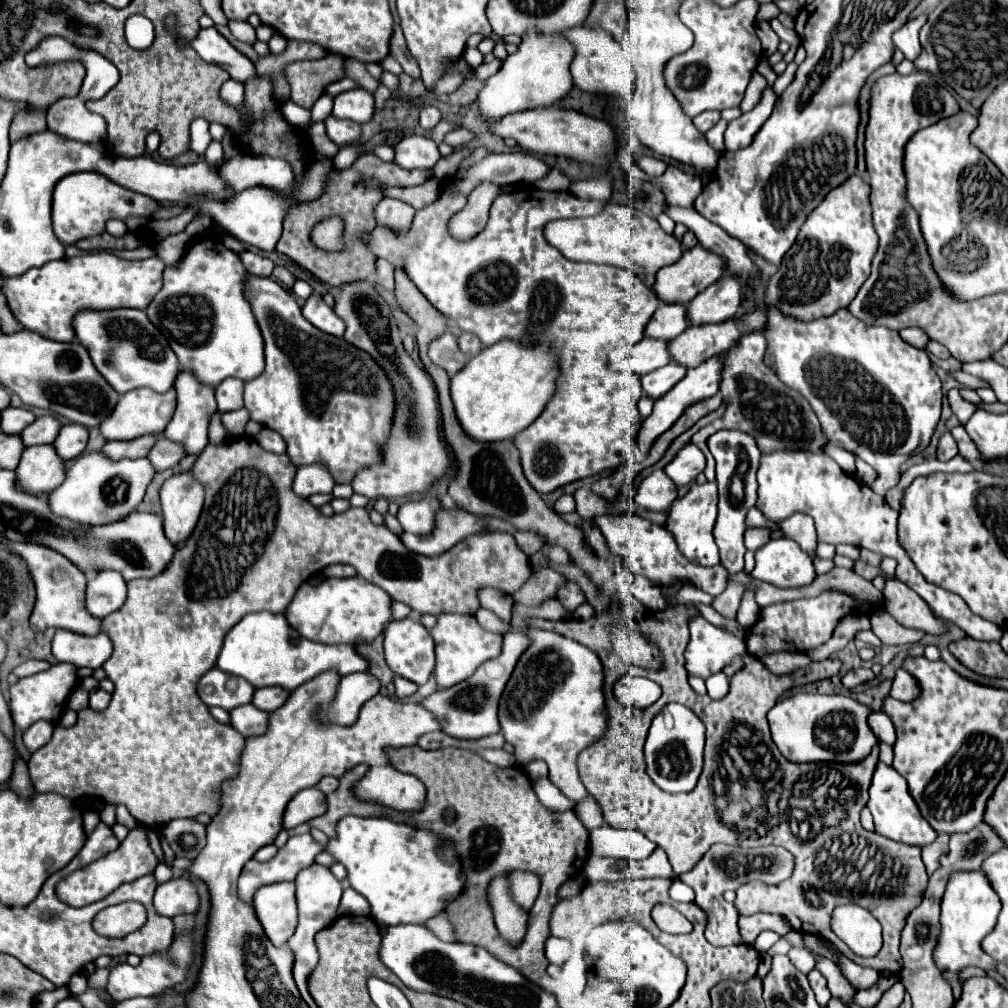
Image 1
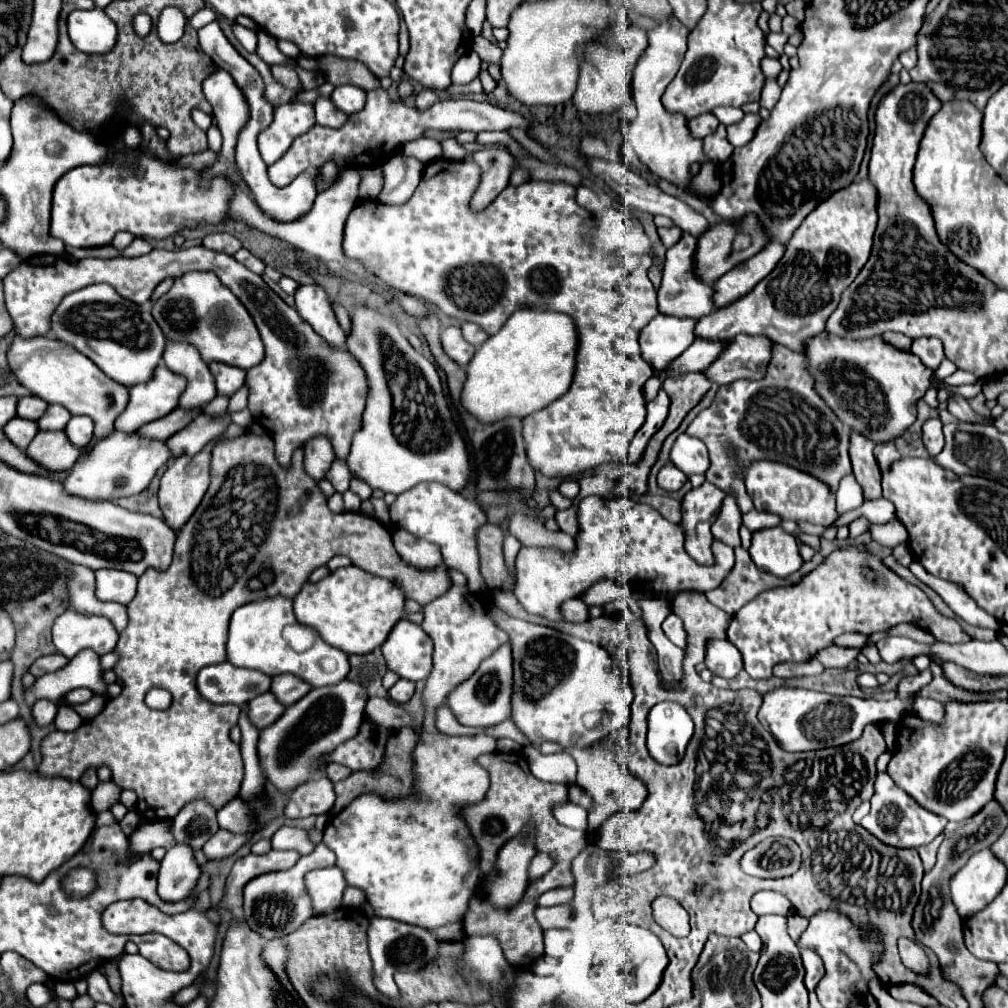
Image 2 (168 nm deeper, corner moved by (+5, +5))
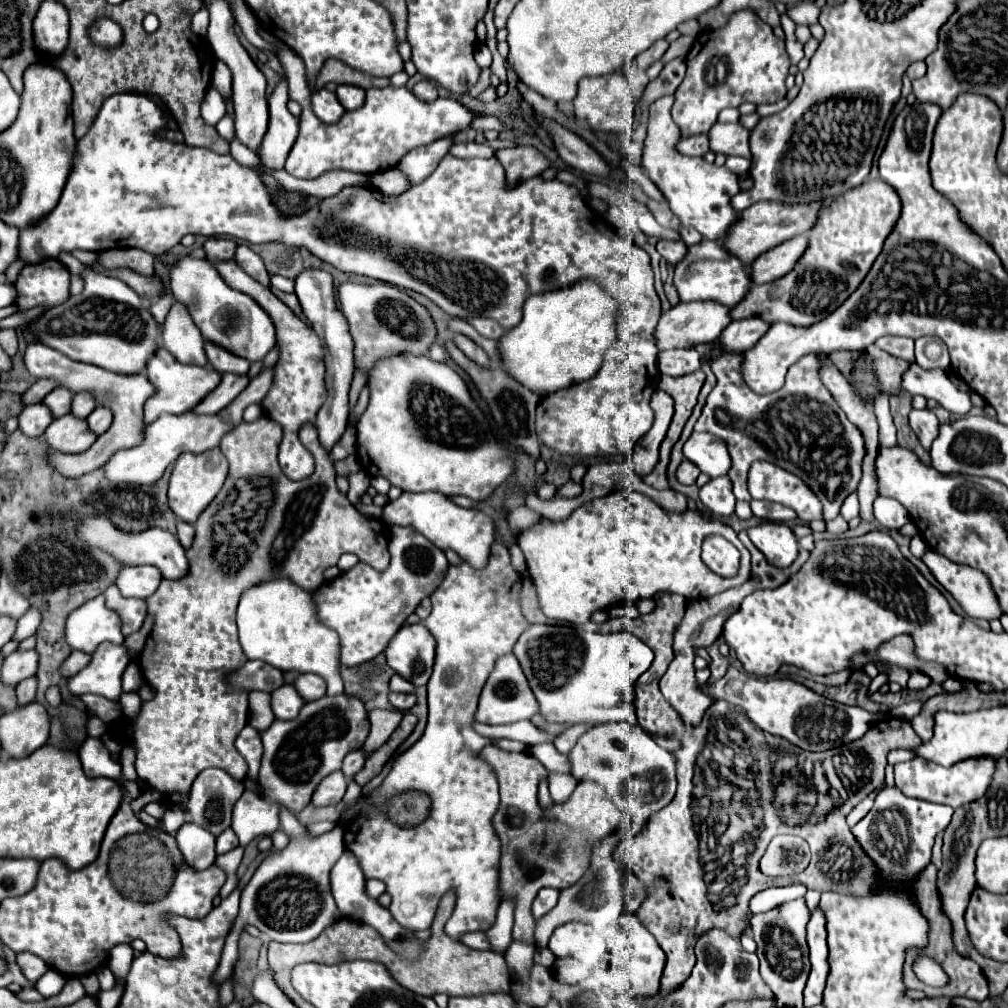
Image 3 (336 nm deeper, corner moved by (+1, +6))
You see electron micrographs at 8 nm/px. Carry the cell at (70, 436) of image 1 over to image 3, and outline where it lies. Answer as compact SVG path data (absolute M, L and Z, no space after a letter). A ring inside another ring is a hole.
M95 408L87 418L87 424L89 424L89 430L95 434L95 436L99 436L99 434L103 434L109 426L111 426L111 412L107 410L107 408Z

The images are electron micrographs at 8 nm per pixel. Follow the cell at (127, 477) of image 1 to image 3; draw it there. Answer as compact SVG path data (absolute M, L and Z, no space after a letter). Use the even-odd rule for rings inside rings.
M193 412L185 414L163 414L155 422L147 424L143 430L143 442L133 448L123 448L117 450L105 464L103 464L103 474L109 482L115 484L131 484L131 486L145 486L157 482L165 468L177 460L179 454L183 452L205 452L215 446L219 446L219 440L223 434L227 434L231 426L221 422L217 414L211 416L197 416Z

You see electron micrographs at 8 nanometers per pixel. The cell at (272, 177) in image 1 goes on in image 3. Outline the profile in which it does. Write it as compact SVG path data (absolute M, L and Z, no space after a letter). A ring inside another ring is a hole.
M261 27L258 32L267 42L271 42L271 46L275 46L275 54L285 70L285 78L289 84L289 96L297 100L303 108L299 116L299 136L285 162L285 170L295 178L311 180L327 170L349 170L361 174L375 174L389 170L399 162L399 158L405 152L417 146L427 146L443 136L463 132L479 116L453 98L437 98L435 102L427 104L407 88L387 86L387 88L369 88L367 100L359 110L345 112L337 124L327 126L311 110L309 104L311 90L307 86L303 60L287 44L279 42L275 36Z

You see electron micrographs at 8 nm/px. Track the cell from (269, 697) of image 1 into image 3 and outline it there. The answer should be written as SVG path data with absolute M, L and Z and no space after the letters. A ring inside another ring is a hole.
M299 674L293 680L295 690L299 690L299 696L303 696L305 702L317 700L325 694L325 680L317 674Z

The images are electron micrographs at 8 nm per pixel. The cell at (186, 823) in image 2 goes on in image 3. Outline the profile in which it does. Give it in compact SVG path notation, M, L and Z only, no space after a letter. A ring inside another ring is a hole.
M203 770L189 792L187 812L191 822L219 836L231 826L231 808L243 794L243 782L233 780L225 770Z

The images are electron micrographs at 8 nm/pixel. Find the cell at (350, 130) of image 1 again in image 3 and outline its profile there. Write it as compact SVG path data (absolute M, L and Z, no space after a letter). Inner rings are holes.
M325 88L311 94L311 106L317 118L325 124L335 124L345 114L345 108L339 104L335 92L329 92Z

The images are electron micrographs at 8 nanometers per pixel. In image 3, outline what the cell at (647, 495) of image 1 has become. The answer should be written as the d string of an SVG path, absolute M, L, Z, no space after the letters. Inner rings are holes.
M683 460L683 462L679 464L675 476L677 476L677 480L679 480L681 484L695 484L695 480L697 480L697 476L699 476L699 468L697 468L693 462Z

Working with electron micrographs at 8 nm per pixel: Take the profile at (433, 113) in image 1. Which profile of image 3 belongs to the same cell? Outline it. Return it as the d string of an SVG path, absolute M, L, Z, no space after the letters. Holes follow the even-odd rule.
M423 80L423 82L415 84L413 94L415 94L419 100L423 100L423 102L433 102L433 100L437 100L437 88L435 88L435 84L429 82L429 80Z

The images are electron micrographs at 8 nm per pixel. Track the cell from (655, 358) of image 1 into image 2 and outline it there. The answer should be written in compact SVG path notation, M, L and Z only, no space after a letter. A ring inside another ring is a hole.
M663 313L653 317L639 335L643 359L647 359L647 363L651 363L657 371L669 365L695 341L695 323L697 319L683 319Z

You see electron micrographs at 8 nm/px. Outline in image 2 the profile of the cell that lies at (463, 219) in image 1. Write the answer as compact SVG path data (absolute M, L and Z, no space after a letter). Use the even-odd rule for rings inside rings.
M483 149L473 153L473 161L481 167L481 185L473 195L471 207L481 211L509 185L515 159L505 149Z

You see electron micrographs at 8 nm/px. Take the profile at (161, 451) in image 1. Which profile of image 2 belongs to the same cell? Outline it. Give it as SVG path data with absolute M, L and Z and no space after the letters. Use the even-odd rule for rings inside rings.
M201 413L195 423L187 425L183 431L177 431L173 437L167 439L167 445L173 453L173 457L179 455L197 455L209 441L221 437L231 423L231 415L219 415L211 417Z

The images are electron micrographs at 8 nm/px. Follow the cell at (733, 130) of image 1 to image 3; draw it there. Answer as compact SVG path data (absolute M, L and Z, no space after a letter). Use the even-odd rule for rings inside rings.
M717 122L709 130L709 142L711 150L717 154L733 154L733 156L743 156L751 158L749 152L749 130L737 122L737 124L721 124Z

